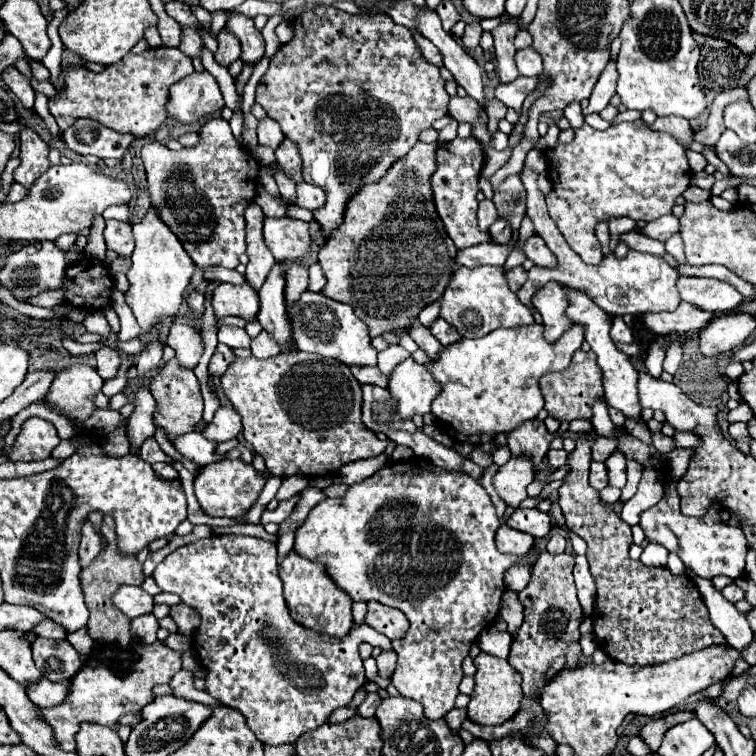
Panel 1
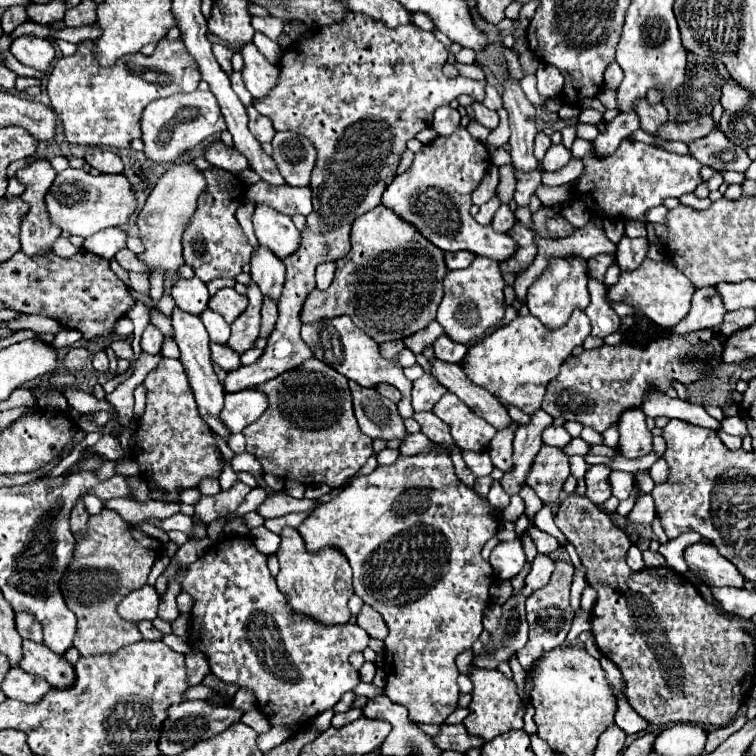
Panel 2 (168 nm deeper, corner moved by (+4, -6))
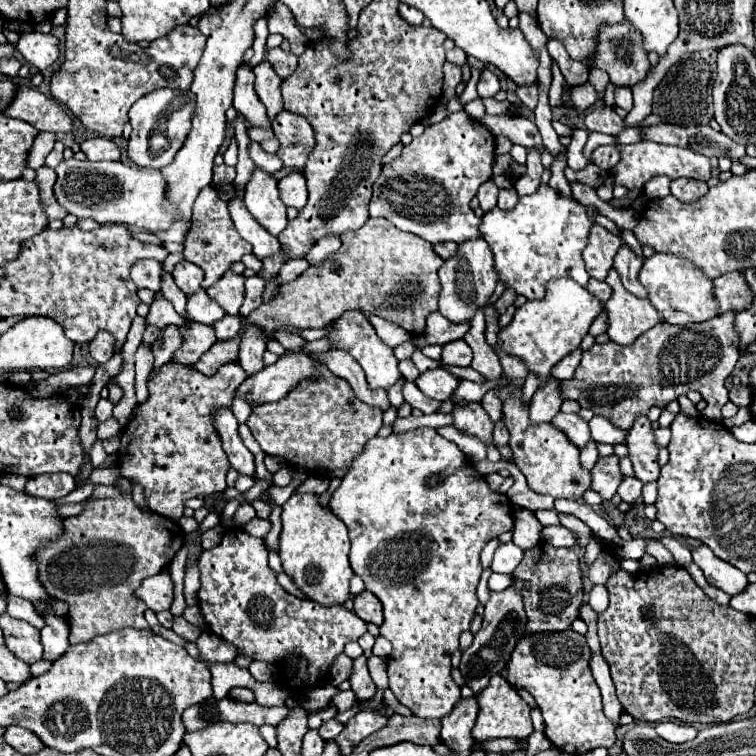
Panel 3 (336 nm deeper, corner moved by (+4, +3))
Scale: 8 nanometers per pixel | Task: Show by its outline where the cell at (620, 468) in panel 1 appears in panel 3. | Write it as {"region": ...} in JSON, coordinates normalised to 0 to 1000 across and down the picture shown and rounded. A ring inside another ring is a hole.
{"region":[[[825,628],[825,631],[823,631],[823,636],[820,636],[817,655],[823,657],[823,663],[828,663],[828,665],[836,665],[839,660],[844,660],[844,657],[847,657],[847,647],[849,647],[849,642],[852,642],[852,639],[849,639],[847,634]]]}

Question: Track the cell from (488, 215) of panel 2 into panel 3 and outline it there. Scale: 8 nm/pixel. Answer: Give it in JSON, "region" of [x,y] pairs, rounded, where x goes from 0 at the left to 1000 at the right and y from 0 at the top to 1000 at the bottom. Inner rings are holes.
{"region":[[[646,237],[643,242],[635,245],[632,250],[632,263],[635,263],[635,274],[640,282],[651,279],[656,274],[656,266],[659,266],[659,247],[651,237]]]}

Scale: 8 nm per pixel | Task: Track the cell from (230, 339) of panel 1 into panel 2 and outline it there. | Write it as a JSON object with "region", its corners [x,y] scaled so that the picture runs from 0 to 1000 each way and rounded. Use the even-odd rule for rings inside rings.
{"region":[[[272,407],[267,415],[265,415],[265,423],[270,426],[275,442],[278,442],[278,450],[286,452],[286,455],[302,455],[302,447],[304,447],[304,429],[286,413],[280,413],[278,407]]]}

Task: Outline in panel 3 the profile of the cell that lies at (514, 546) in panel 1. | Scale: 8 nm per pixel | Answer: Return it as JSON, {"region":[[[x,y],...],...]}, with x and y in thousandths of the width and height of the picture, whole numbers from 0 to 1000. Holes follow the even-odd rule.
{"region":[[[677,716],[664,718],[653,731],[651,755],[656,755],[656,758],[680,758],[683,750],[688,747],[688,742],[690,742],[690,734],[693,734],[693,729],[685,721],[680,721]]]}

